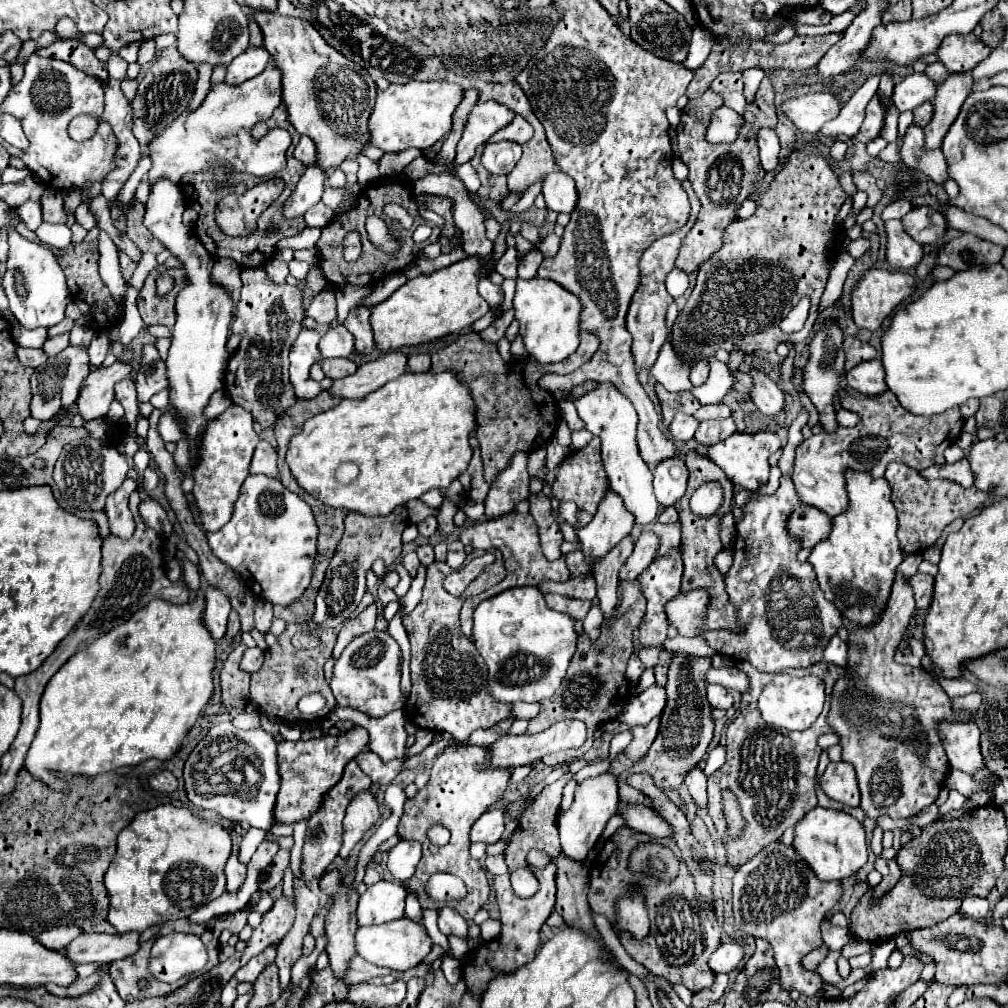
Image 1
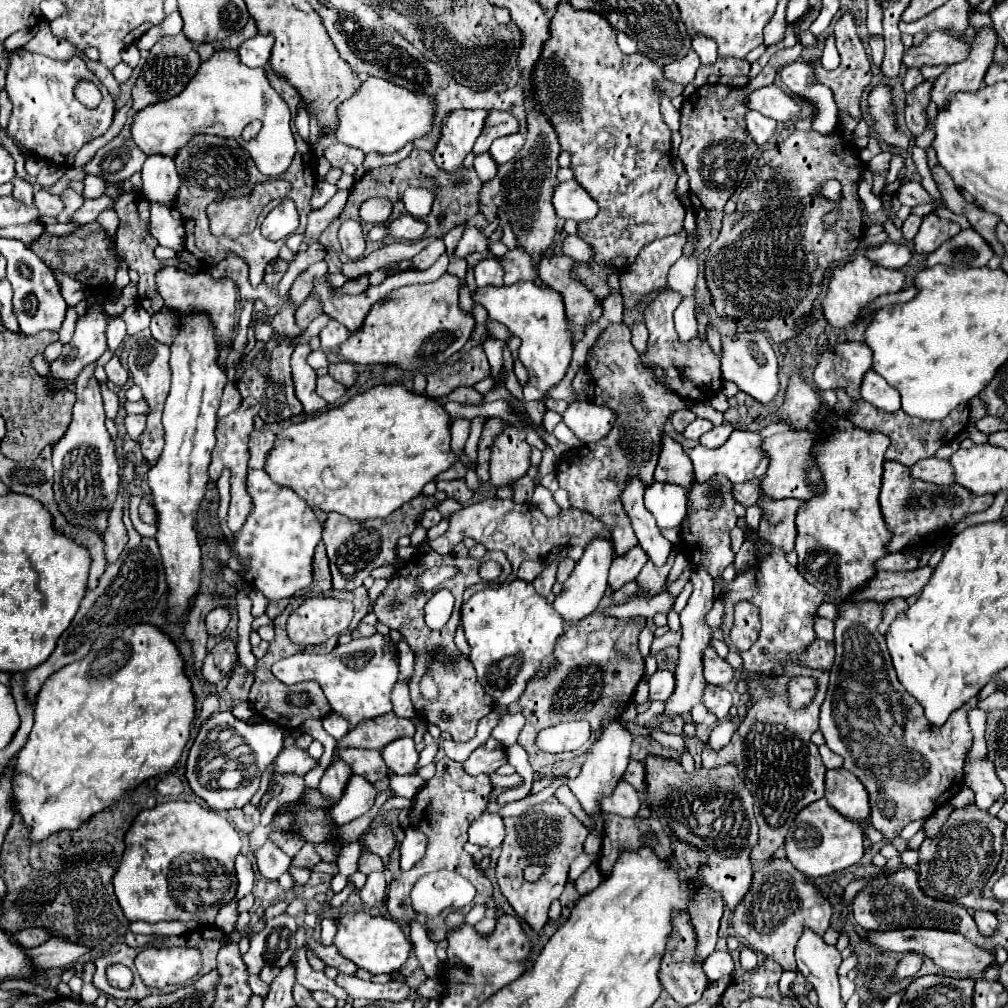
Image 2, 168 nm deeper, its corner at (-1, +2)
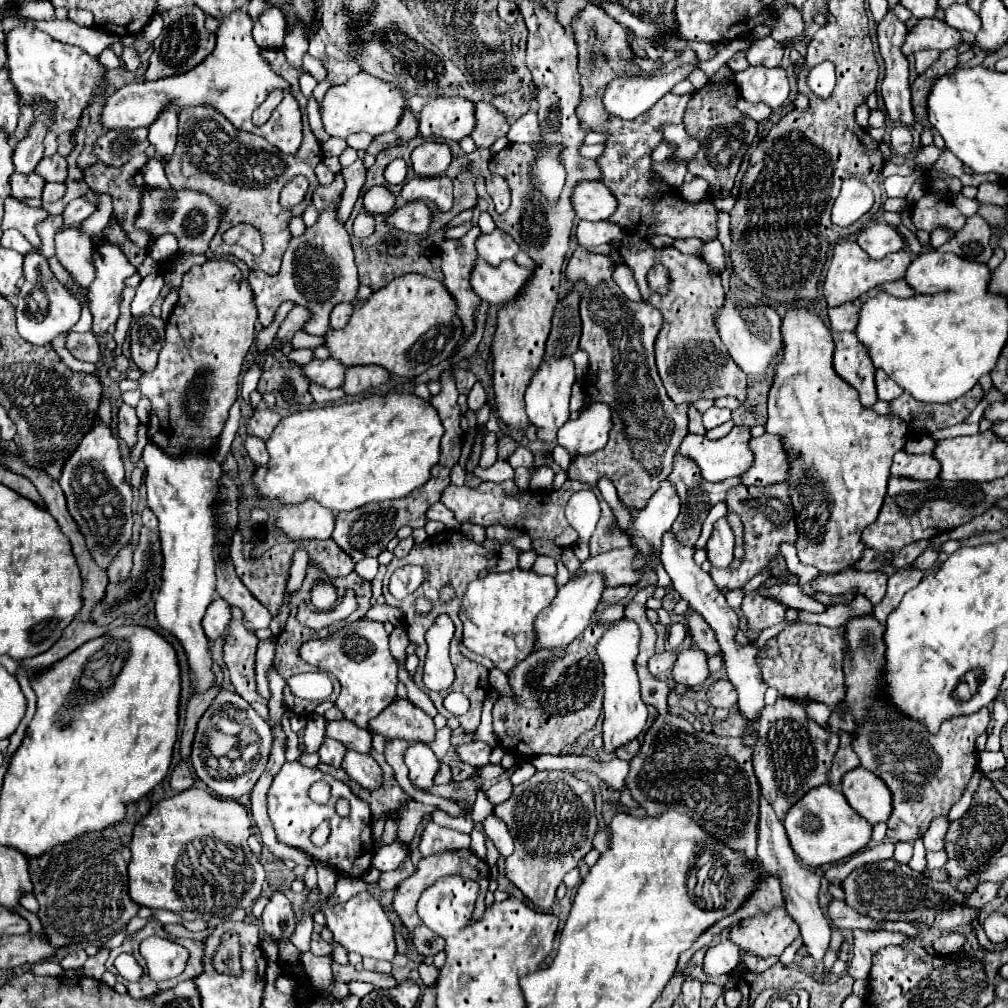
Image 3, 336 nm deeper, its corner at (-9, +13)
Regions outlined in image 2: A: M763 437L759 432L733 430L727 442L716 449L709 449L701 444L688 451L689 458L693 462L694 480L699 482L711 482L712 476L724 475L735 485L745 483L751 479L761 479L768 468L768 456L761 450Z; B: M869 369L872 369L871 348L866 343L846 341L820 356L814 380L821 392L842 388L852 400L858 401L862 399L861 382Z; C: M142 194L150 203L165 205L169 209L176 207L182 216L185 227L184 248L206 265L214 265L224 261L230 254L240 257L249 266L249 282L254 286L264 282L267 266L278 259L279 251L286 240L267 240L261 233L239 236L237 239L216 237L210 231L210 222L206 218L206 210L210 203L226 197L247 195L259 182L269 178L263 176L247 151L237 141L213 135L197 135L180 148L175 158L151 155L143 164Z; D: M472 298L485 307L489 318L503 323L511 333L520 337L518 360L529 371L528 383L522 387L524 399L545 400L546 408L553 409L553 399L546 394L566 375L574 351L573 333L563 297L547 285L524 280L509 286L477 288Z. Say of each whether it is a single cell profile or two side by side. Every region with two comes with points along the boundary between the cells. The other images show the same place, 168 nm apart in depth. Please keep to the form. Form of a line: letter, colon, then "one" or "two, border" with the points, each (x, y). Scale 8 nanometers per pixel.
A: one
B: one
C: two, border (174, 158), (175, 169), (180, 179), (180, 186), (174, 202), (175, 206)
D: one

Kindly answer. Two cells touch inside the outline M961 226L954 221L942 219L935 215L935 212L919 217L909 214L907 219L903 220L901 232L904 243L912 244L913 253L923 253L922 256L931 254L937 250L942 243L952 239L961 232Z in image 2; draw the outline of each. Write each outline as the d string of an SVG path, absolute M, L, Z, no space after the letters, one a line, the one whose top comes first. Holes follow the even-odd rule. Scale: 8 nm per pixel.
M935 212L929 213L922 217L921 226L912 244L913 253L923 253L922 256L931 254L961 231L961 226L954 221L942 219Z
M909 214L907 219L903 220L901 232L903 234L904 243L913 244L921 223L922 217L914 214Z

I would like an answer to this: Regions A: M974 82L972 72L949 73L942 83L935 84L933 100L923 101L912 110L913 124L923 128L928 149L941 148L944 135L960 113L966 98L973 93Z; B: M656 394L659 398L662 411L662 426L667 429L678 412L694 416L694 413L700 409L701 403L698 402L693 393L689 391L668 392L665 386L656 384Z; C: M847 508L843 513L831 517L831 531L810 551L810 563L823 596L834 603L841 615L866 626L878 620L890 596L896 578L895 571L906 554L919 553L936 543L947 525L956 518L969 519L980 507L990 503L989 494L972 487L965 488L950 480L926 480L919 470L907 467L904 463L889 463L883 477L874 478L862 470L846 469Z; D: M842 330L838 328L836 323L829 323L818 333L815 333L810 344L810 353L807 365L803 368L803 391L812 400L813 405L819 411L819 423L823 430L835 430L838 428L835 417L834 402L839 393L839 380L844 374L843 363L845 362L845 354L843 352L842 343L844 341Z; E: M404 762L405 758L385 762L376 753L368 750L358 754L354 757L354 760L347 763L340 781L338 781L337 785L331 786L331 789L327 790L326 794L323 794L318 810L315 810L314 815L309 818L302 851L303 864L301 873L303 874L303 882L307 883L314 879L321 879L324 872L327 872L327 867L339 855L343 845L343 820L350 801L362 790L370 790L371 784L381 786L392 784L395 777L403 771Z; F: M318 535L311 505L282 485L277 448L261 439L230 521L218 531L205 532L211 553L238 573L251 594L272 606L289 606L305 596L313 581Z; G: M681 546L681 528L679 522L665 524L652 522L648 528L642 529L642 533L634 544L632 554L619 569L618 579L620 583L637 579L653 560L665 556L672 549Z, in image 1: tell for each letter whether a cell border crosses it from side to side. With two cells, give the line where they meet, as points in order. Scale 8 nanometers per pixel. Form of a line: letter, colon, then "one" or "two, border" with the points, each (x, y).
A: two, border (931, 100), (932, 114), (923, 128)
B: one
C: two, border (883, 476), (890, 487), (889, 499), (896, 514), (896, 536), (905, 554)
D: one
E: two, border (355, 759), (358, 767), (372, 783)
F: two, border (249, 474), (260, 473), (278, 478)
G: two, border (647, 528), (658, 537), (658, 546), (653, 554), (653, 559)

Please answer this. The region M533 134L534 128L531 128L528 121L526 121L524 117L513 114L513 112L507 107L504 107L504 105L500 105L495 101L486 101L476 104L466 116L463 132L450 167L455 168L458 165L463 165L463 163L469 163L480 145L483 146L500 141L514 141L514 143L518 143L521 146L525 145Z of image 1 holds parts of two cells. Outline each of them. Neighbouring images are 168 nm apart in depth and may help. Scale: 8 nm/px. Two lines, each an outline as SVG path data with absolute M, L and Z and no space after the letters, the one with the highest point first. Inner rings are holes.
M495 101L476 104L466 116L463 132L450 167L469 163L480 145L487 144L488 138L510 122L515 114Z
M515 115L511 118L510 122L502 129L498 130L492 137L488 138L487 144L497 143L500 141L514 141L520 146L525 145L534 134L534 128L528 124L528 121L524 117Z

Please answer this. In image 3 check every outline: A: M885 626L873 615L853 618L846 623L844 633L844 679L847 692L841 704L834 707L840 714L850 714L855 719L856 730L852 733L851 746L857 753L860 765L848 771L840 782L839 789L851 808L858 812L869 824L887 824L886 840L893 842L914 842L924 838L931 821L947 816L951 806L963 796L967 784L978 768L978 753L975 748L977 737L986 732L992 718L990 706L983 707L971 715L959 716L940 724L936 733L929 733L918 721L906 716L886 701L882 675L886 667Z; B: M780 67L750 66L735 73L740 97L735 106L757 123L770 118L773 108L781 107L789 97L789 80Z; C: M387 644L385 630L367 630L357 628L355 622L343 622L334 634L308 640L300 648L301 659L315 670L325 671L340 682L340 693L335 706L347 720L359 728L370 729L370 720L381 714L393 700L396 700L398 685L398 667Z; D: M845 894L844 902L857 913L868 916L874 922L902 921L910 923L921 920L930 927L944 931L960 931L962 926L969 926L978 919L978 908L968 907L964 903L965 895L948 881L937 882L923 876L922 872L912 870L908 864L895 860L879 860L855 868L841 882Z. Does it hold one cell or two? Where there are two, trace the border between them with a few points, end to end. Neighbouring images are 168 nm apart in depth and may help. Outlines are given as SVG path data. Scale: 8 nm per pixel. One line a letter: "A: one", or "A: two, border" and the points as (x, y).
A: two, border (859, 765), (874, 773), (886, 785), (891, 794), (891, 813), (886, 822)
B: two, border (740, 97), (751, 102), (765, 103), (771, 109)
C: one
D: one

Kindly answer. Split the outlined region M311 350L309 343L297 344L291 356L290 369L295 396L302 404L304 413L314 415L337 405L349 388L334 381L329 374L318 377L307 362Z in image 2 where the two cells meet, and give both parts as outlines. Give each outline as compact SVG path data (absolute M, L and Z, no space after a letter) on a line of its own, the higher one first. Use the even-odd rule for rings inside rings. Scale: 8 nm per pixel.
M309 343L297 344L290 360L291 376L295 396L302 404L304 413L314 415L329 408L322 397L317 394L317 373L309 366L307 357L312 352Z
M329 374L317 378L317 394L327 402L329 407L337 405L337 402L348 392L348 389L346 385L334 381L333 377Z

